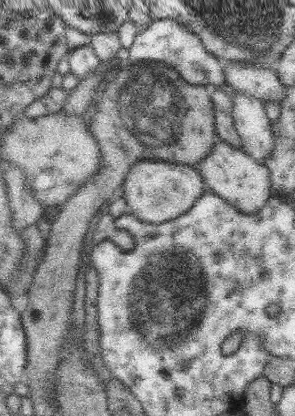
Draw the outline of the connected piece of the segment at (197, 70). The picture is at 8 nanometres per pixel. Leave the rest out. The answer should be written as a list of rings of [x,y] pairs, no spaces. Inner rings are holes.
[[[173,18],[154,21],[143,33],[137,36],[135,45],[130,49],[129,63],[167,62],[174,65],[179,73],[193,85],[208,86],[212,89],[229,83],[226,63],[213,55],[205,47],[201,37],[189,29],[187,24]]]

